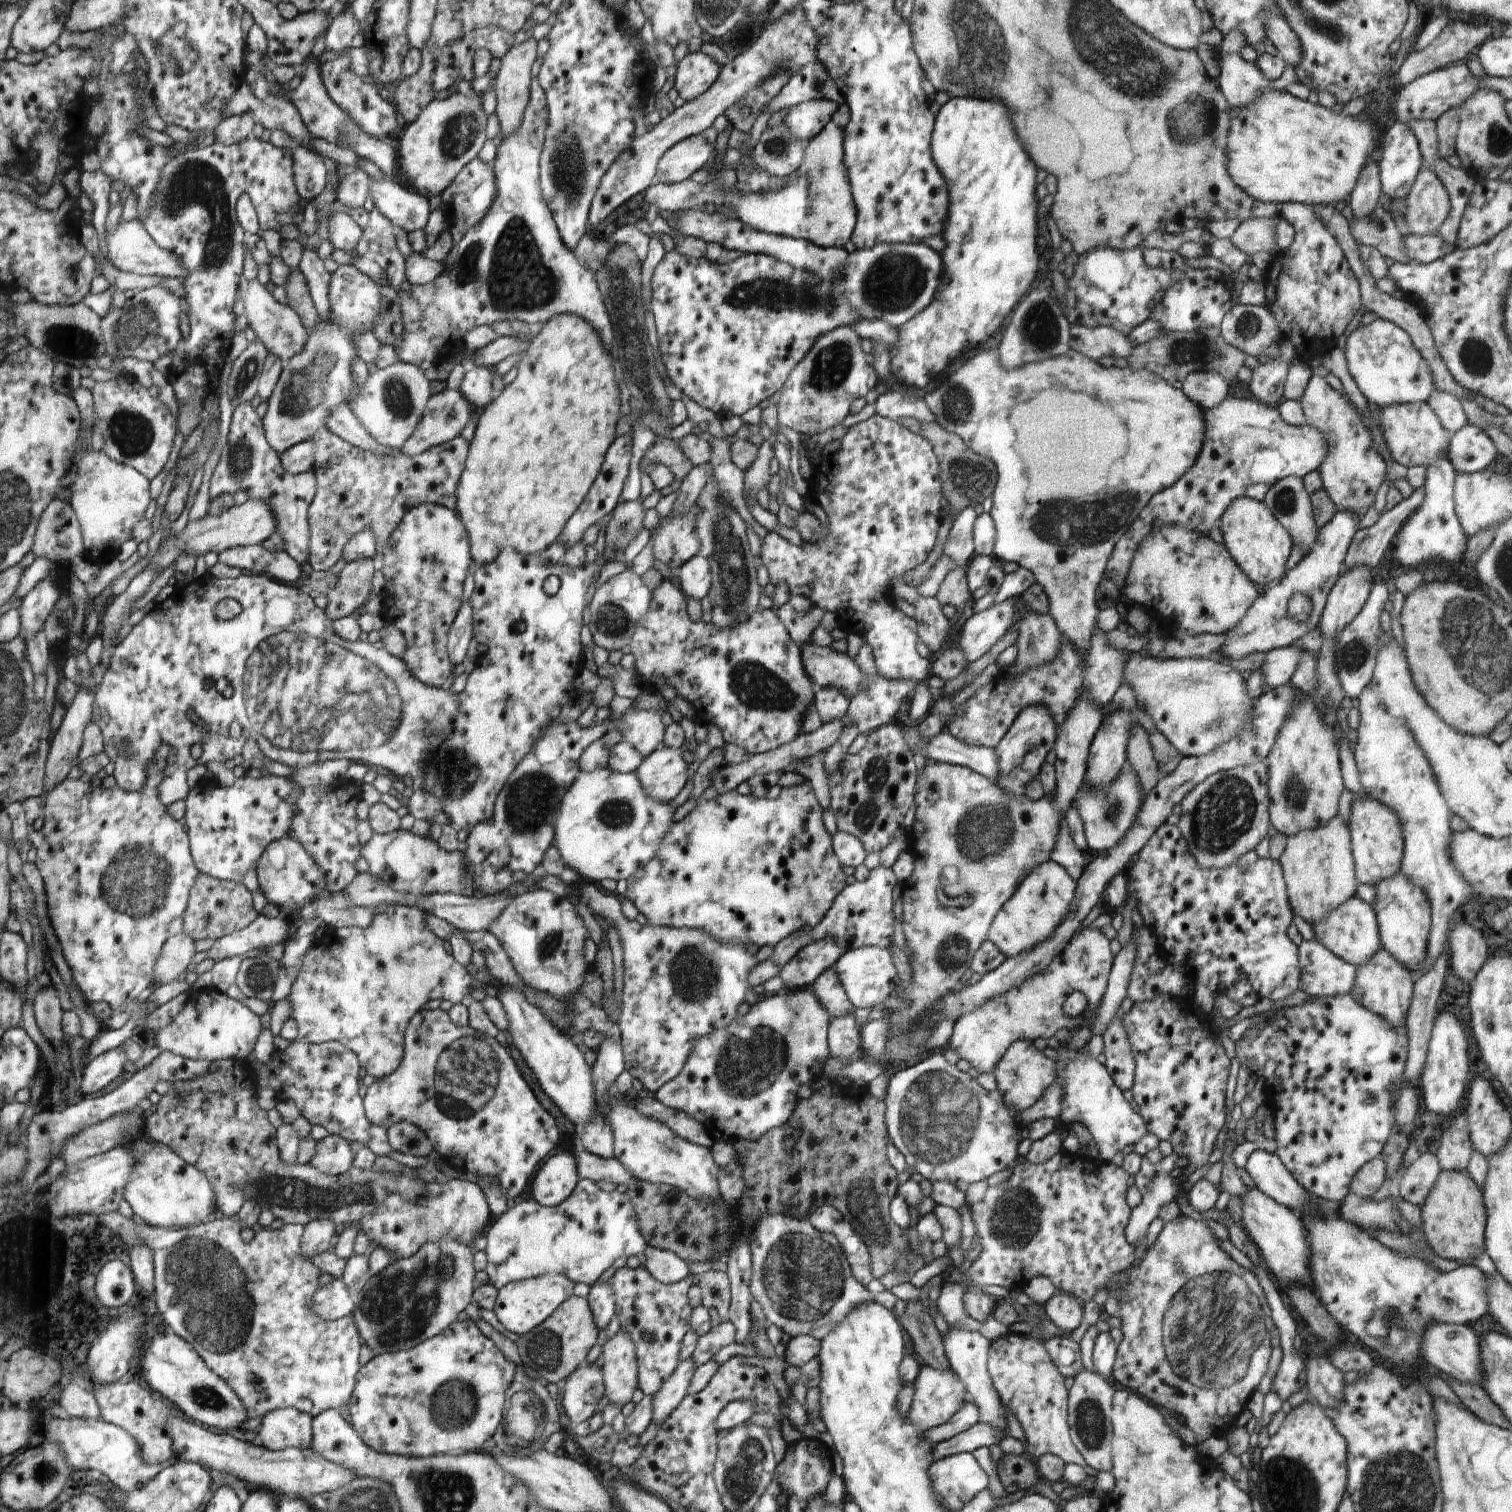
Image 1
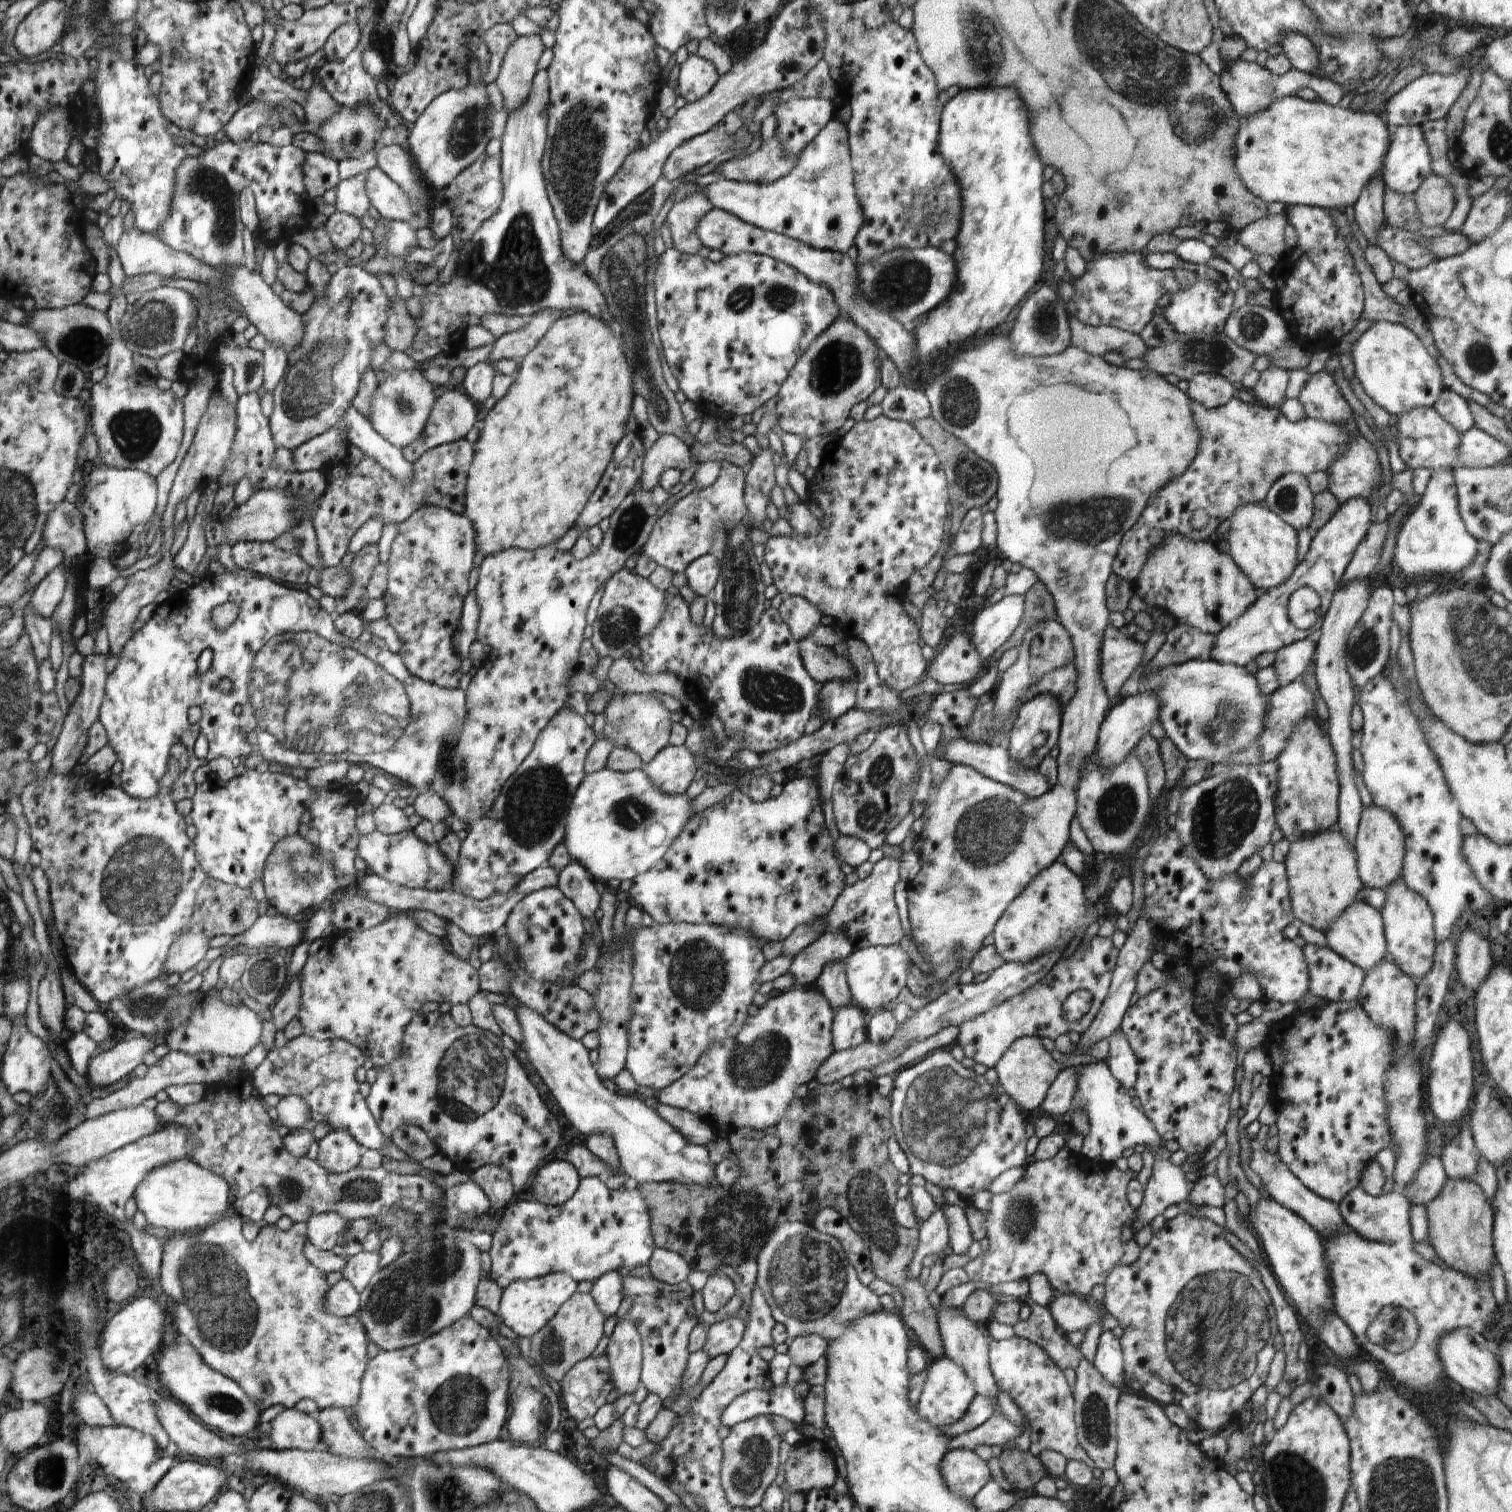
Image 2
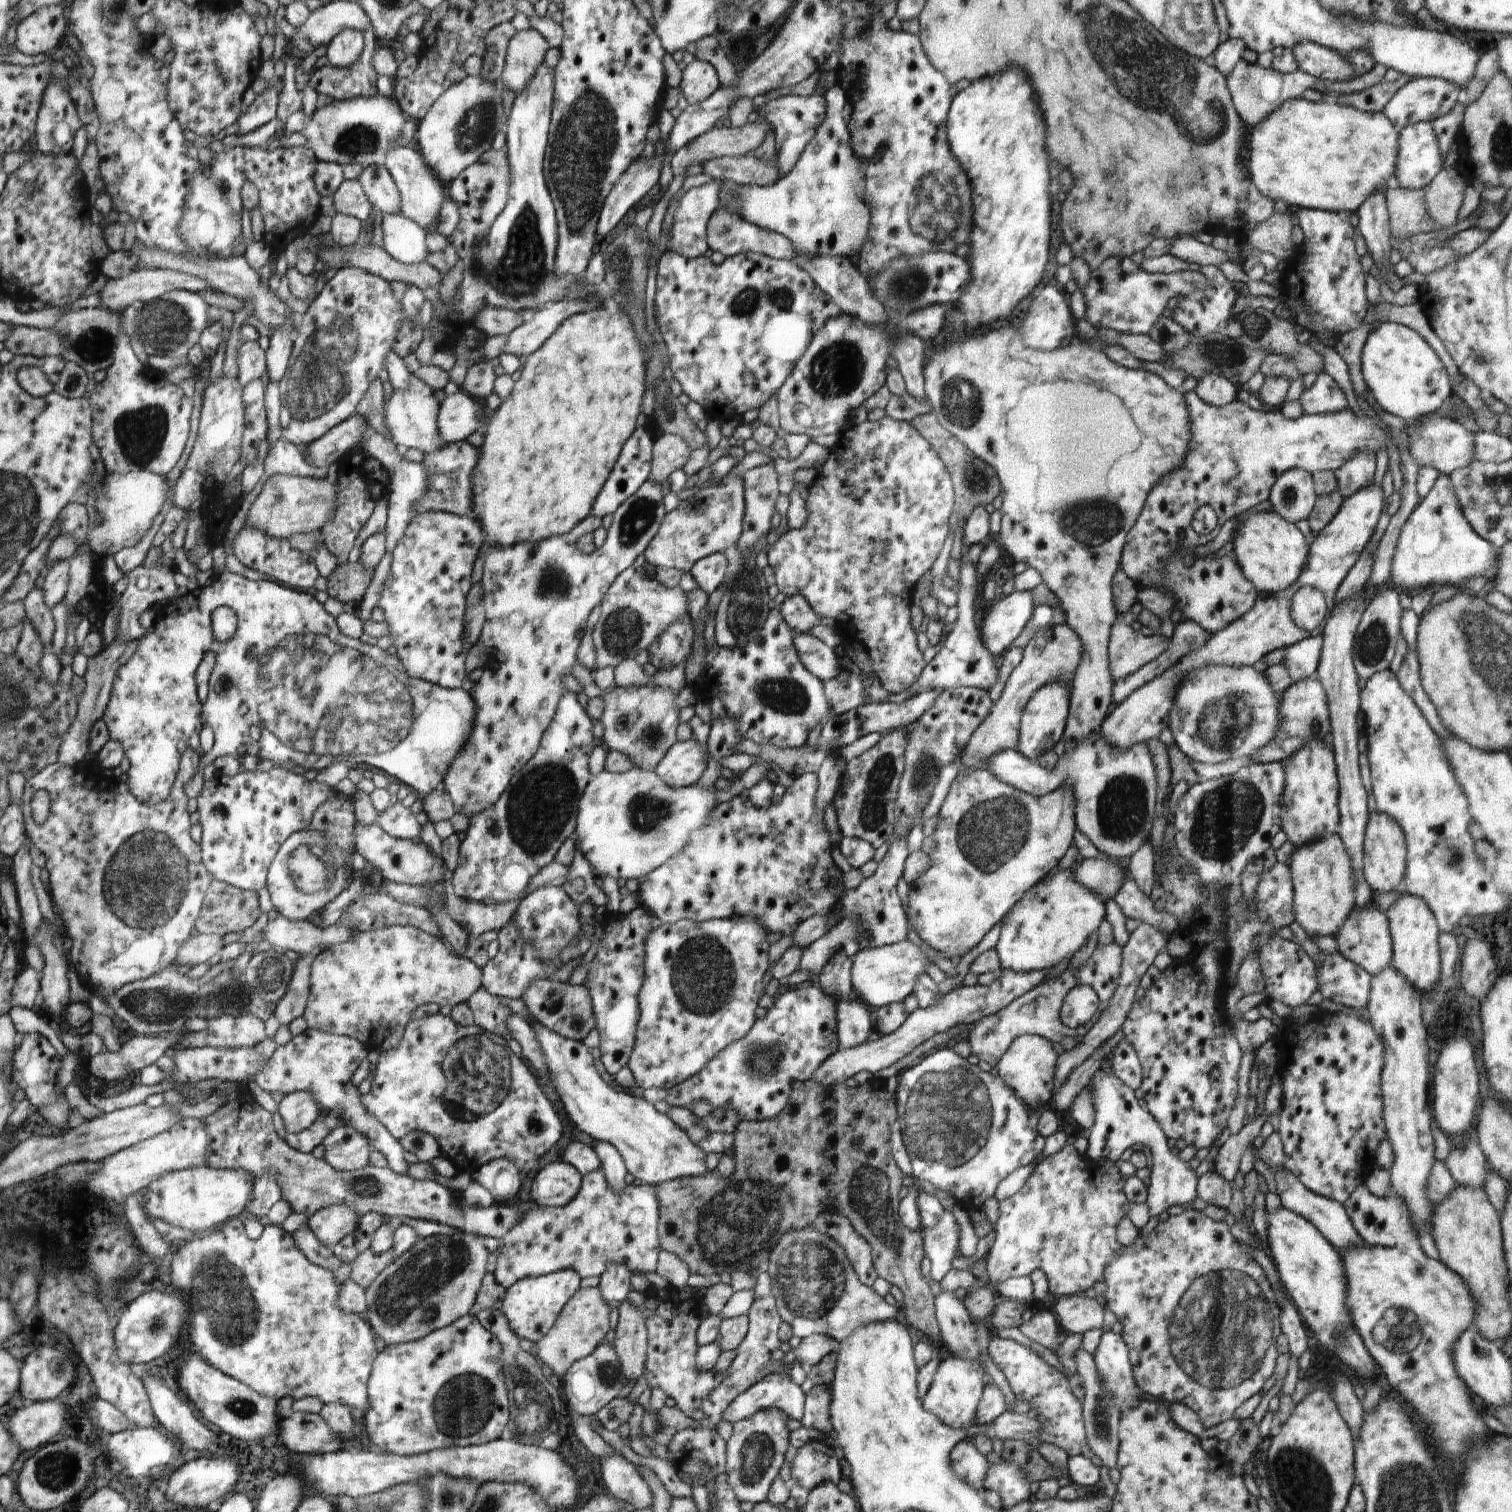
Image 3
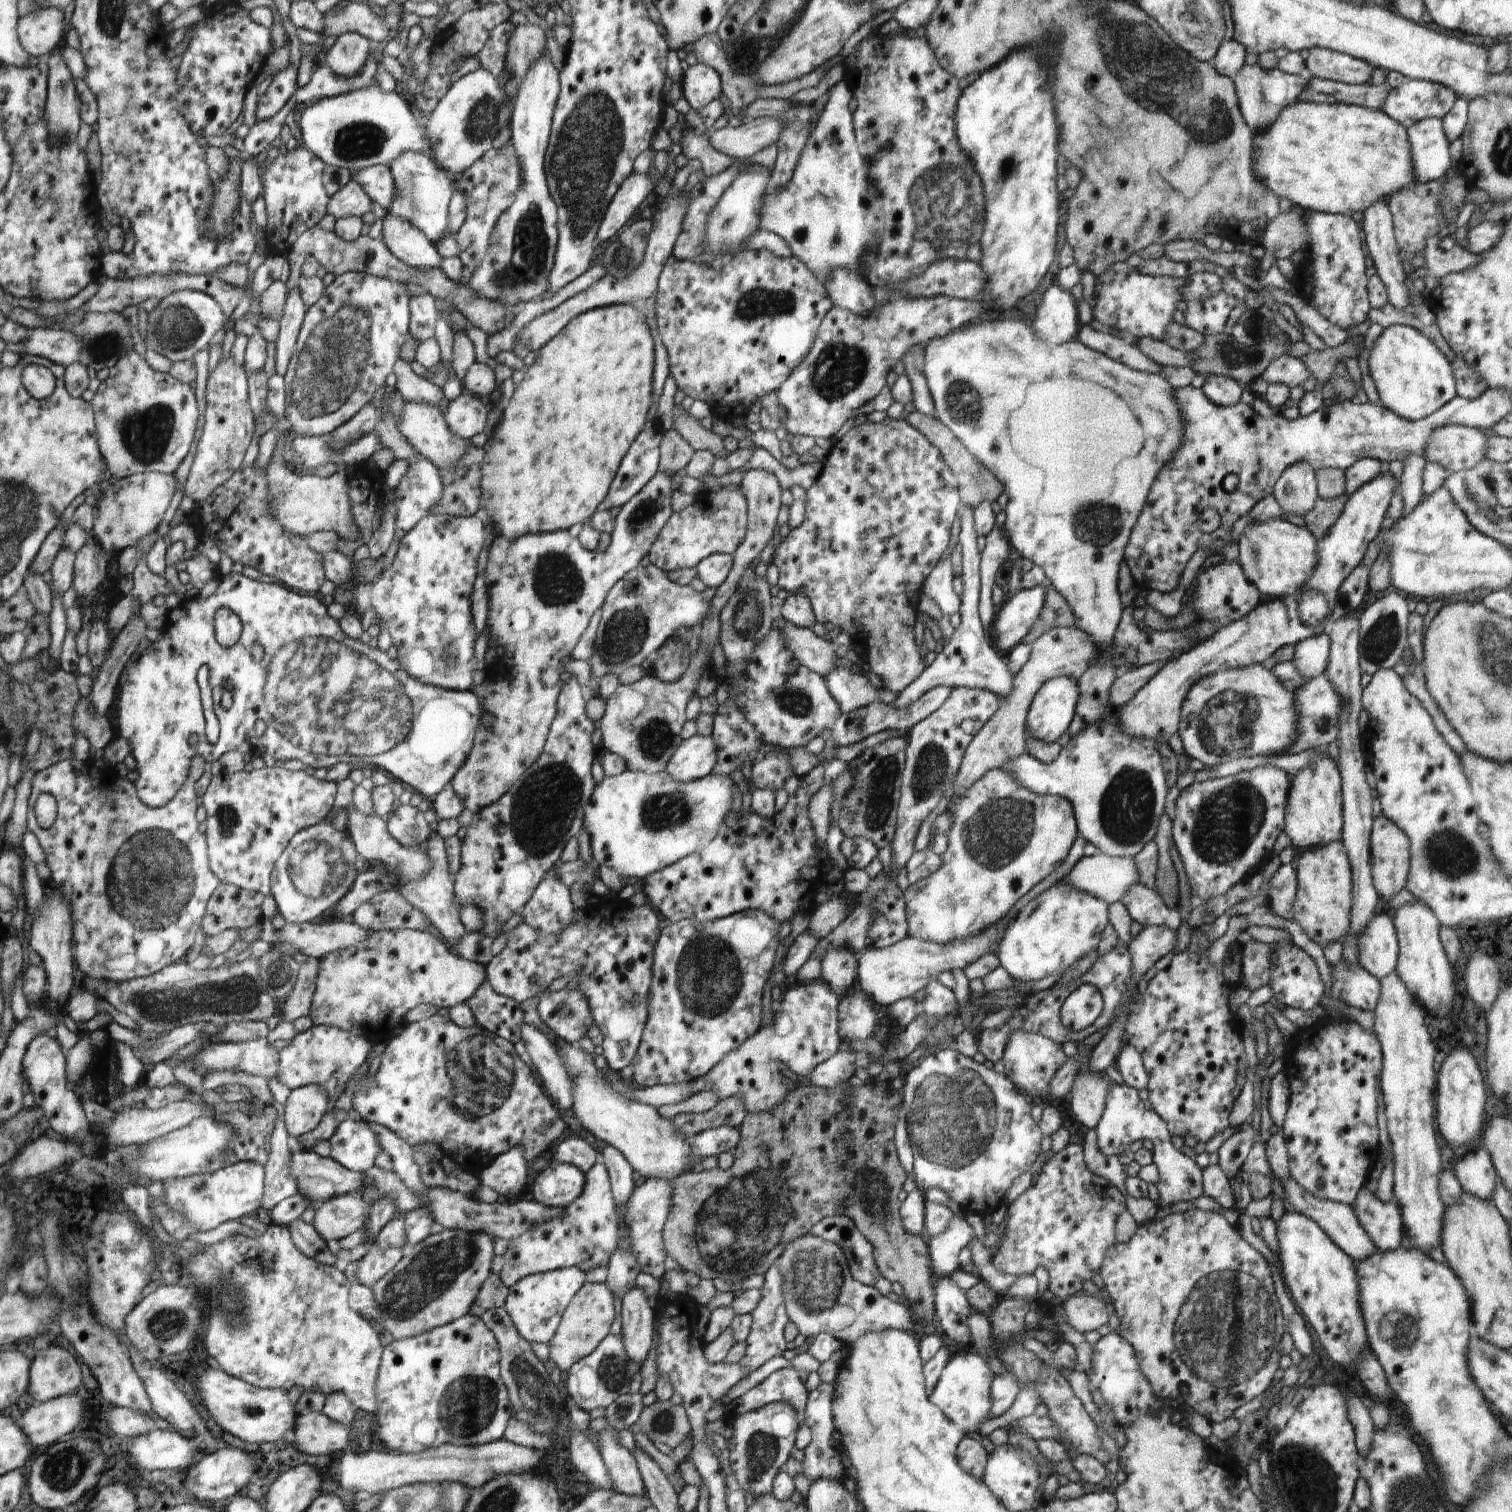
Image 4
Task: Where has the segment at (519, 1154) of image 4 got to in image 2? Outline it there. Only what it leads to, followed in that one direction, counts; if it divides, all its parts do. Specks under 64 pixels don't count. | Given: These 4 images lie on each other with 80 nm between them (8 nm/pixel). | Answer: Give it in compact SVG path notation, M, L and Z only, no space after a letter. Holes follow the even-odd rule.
M486 1164L471 1175L471 1180L486 1192L494 1212L504 1210L515 1196L511 1170L504 1166Z

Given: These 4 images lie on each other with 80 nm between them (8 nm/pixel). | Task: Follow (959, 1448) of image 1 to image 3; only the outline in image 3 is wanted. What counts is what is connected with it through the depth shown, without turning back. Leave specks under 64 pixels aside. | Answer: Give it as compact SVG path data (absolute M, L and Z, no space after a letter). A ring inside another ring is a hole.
M1005 1411L990 1424L980 1428L980 1433L988 1438L998 1438L998 1440L1026 1440L1034 1446L1039 1444L1040 1420L1031 1413L1018 1414Z

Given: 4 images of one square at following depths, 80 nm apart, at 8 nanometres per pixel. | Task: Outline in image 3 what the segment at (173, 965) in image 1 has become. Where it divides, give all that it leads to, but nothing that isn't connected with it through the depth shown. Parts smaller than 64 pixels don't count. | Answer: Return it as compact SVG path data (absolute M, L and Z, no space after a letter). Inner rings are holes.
M199 933L198 936L188 938L183 947L180 948L175 962L178 962L180 967L195 967L204 962L214 960L224 948L224 937Z

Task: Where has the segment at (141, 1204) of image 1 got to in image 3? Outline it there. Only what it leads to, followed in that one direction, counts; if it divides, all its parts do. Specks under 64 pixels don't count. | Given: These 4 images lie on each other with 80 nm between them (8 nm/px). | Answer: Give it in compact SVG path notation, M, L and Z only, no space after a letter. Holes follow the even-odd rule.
M194 1166L168 1172L154 1180L141 1202L151 1220L159 1218L172 1227L201 1233L213 1226L219 1226L226 1220L243 1218L246 1215L246 1204L254 1190L254 1183L254 1178L244 1172L244 1168L229 1170Z

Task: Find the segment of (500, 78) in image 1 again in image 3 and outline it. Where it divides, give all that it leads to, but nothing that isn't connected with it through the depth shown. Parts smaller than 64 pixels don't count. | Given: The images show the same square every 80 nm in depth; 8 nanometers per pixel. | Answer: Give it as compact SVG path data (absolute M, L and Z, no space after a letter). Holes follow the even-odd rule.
M535 29L518 30L508 42L506 63L501 75L505 89L514 93L524 90L538 66L545 62L549 48L546 38Z

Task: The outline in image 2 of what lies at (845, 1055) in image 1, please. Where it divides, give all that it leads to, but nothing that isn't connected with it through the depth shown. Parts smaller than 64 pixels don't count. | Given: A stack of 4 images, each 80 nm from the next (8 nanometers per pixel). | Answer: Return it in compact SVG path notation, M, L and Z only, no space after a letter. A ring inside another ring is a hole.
M854 1002L836 1011L833 1036L835 1051L857 1048L867 1041L865 1012Z

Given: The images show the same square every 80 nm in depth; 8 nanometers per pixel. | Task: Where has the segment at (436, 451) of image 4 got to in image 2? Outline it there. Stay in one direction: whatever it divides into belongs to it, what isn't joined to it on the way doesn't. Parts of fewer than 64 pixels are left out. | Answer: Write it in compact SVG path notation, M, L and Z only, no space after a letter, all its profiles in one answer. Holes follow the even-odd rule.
M397 369L392 374L385 375L384 380L378 382L378 388L372 396L368 420L382 438L402 450L422 436L426 422L429 422L430 410L436 402L434 387L422 376L419 369Z

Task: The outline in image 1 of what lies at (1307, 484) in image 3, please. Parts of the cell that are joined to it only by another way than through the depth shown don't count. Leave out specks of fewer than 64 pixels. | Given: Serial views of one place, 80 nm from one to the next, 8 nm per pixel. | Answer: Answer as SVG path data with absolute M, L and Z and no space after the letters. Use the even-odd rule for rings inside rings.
M1294 476L1278 480L1276 484L1270 486L1263 502L1273 518L1284 526L1285 532L1288 532L1294 546L1299 546L1304 556L1308 555L1316 542L1319 529L1315 526L1310 494L1306 493L1302 480Z

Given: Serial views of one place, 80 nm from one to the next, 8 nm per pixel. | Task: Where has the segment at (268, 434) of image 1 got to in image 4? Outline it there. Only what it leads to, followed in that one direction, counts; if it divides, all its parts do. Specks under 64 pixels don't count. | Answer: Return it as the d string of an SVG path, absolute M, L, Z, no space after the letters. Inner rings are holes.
M352 271L336 276L336 278L332 280L332 284L324 290L322 298L320 298L316 304L308 308L297 342L294 346L294 354L288 365L287 373L284 376L286 386L290 386L290 390L292 390L292 402L286 404L285 416L288 418L288 424L284 427L292 428L292 432L298 434L298 436L325 436L326 434L331 434L336 428L342 427L348 420L358 415L379 391L384 391L384 388L387 386L387 376L395 370L395 364L400 360L400 348L402 348L402 344L406 342L406 338L408 338L411 332L412 298L408 294L407 285L406 282L376 278L376 276L370 274Z

